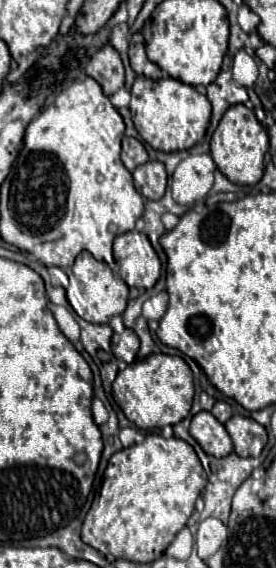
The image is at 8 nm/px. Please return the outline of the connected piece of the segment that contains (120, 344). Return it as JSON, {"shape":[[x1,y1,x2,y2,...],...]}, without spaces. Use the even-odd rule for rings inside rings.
{"shape":[[124,329,122,333,112,335,112,353,114,353,114,357,128,363,128,365,136,359,138,347,140,347,138,335,132,329]]}

